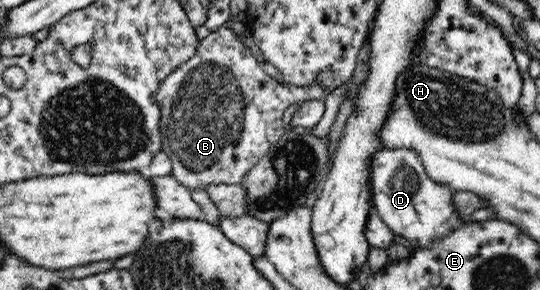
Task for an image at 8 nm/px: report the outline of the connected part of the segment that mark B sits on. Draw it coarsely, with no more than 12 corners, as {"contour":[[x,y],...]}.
{"contour":[[212,34],[156,92],[188,189],[240,185],[321,86]]}

